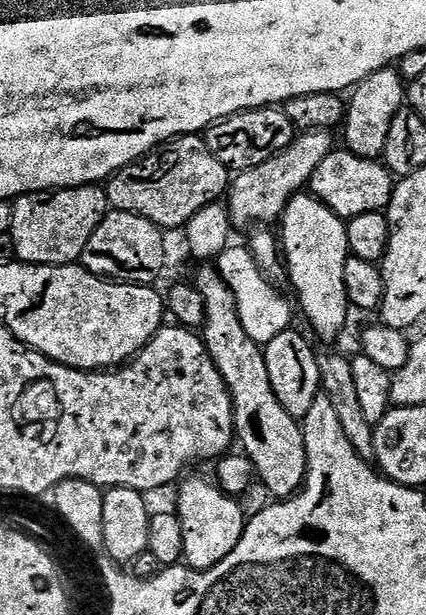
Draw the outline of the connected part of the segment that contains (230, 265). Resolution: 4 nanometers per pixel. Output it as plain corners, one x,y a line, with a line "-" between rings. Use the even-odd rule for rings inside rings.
229,245
218,257
218,269
226,285
233,290
233,294
237,300
238,312
241,316
241,322
252,340
259,344
267,344
270,340
274,340
274,336
286,332
293,325
293,303
291,301
288,303
268,283
270,281
269,275
260,269
255,256
247,245

